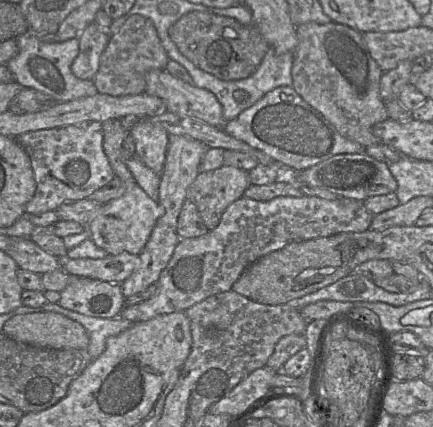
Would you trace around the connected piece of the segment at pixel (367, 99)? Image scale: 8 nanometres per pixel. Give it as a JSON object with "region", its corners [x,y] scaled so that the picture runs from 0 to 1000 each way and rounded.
{"region":[[[776,52],[755,56],[704,54],[684,61],[688,89],[672,162],[674,204],[723,253],[734,258],[792,321],[829,335],[838,347],[885,337],[861,316],[859,297],[894,281],[889,241],[878,227],[885,166],[852,124],[836,77]]]}

